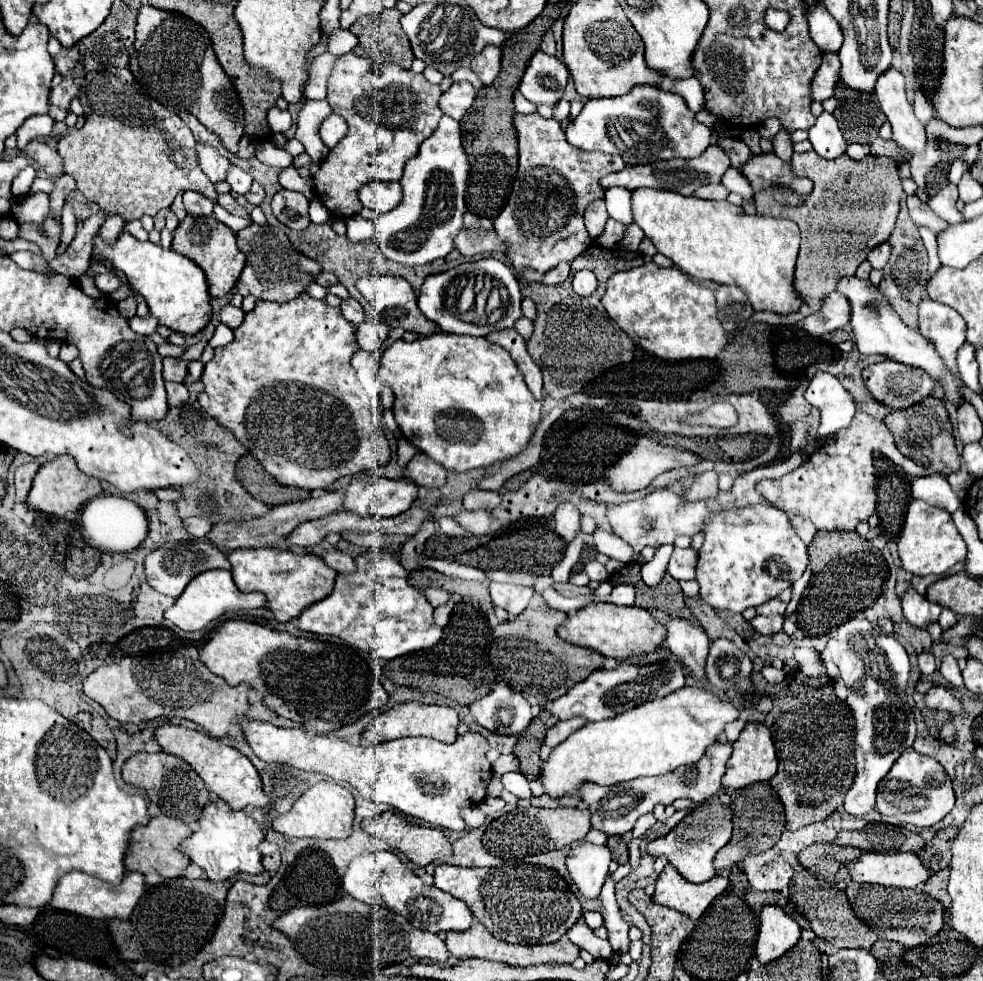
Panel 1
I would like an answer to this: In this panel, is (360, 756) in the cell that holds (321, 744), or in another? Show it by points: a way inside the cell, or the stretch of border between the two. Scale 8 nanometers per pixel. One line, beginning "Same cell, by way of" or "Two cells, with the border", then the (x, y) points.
Same cell, by way of (340, 756)

